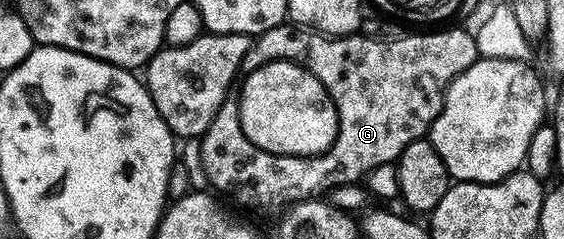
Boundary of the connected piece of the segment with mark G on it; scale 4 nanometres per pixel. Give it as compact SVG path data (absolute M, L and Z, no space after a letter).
M290 22L273 26L273 30L265 30L252 39L245 58L241 58L240 73L255 71L271 60L294 61L307 68L324 84L325 90L336 104L339 115L336 140L319 155L278 156L267 153L255 146L242 132L239 124L239 101L228 98L223 101L213 122L209 122L198 141L203 172L216 193L224 192L237 203L244 204L247 208L256 208L259 212L275 212L278 208L287 210L303 200L322 197L337 186L366 181L367 175L377 170L377 166L395 164L409 142L417 142L430 133L433 122L443 109L447 87L478 59L480 54L475 37L463 28L443 28L440 32L423 32L420 36L400 34L393 40L378 40L362 34L324 36L313 28L300 28Z

